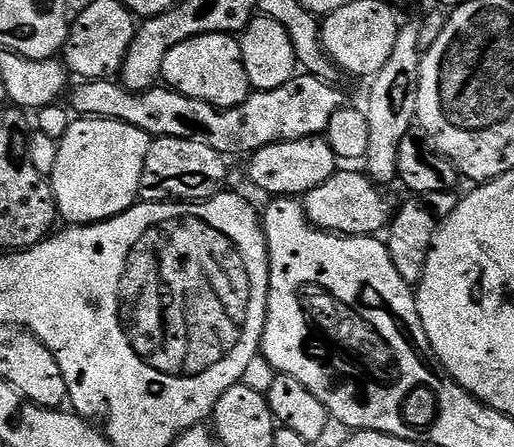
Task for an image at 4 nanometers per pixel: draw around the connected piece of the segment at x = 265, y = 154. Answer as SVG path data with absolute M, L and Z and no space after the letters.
M324 137L273 143L264 149L255 151L253 155L249 156L248 163L250 163L251 181L260 190L267 191L267 196L270 197L305 197L312 189L316 189L316 185L324 185L324 181L328 181L328 177L332 177L340 167L340 160L334 156Z

